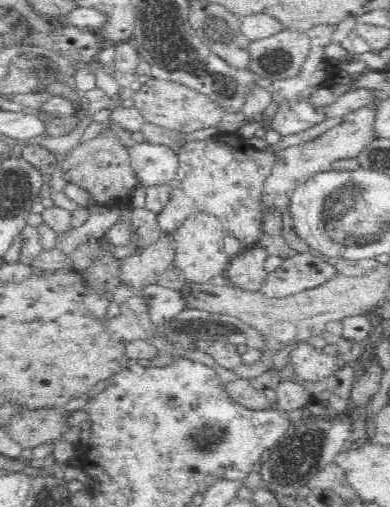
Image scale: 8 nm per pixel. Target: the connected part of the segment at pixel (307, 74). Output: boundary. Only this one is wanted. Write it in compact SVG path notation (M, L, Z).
M318 25L311 28L308 31L310 37L311 50L308 54L308 58L304 61L303 67L300 72L293 77L275 78L271 80L267 77L258 77L256 84L266 88L272 94L272 102L277 103L277 111L268 125L281 135L293 136L299 132L306 131L307 129L313 129L319 124L323 124L327 110L329 110L329 104L323 104L323 106L315 106L310 102L310 96L321 87L330 87L331 82L331 68L333 66L323 65L326 60L324 55L324 48L331 43L331 37L336 30L335 25Z

